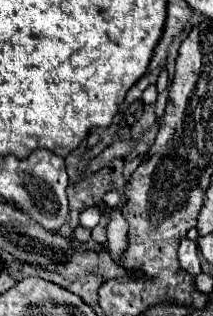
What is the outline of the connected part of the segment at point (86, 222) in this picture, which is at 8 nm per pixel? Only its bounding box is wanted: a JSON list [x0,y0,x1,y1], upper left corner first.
[80,207,102,229]

